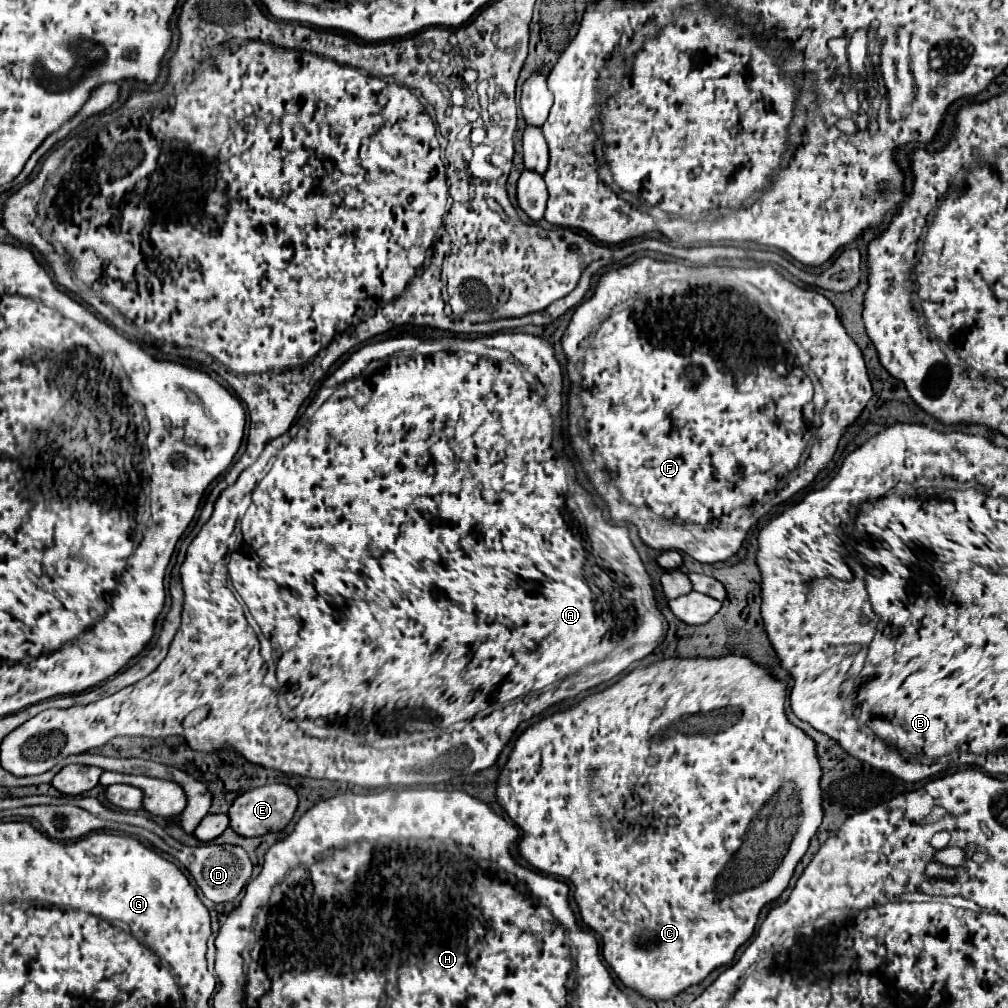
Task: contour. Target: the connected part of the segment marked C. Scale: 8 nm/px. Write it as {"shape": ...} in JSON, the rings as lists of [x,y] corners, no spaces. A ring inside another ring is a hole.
{"shape":[[[668,657],[652,665],[636,667],[604,691],[590,693],[572,707],[560,709],[524,729],[526,735],[524,731],[518,735],[508,761],[496,779],[498,805],[524,831],[518,843],[518,853],[534,869],[572,881],[580,919],[586,927],[602,937],[602,955],[606,963],[614,969],[624,987],[634,989],[648,1001],[668,1001],[688,987],[704,981],[716,967],[728,965],[732,961],[736,949],[752,937],[762,907],[780,897],[788,887],[798,861],[804,857],[810,839],[822,823],[822,765],[816,757],[816,745],[812,745],[812,737],[788,721],[784,713],[786,697],[788,685],[750,657]],[[636,785],[636,793],[642,803],[636,799],[628,801],[624,807],[622,795],[628,795]],[[624,827],[630,831],[628,837],[618,837],[619,830]]]}

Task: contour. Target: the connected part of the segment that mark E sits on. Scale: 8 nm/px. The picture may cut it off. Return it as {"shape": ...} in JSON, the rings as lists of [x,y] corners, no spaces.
{"shape":[[[274,783],[274,785],[264,785],[264,787],[250,789],[244,795],[240,795],[232,803],[232,807],[228,809],[230,829],[234,833],[238,833],[240,837],[262,837],[262,835],[272,833],[272,831],[282,831],[290,823],[290,819],[296,811],[296,805],[298,805],[296,791],[290,789],[288,785]]]}

